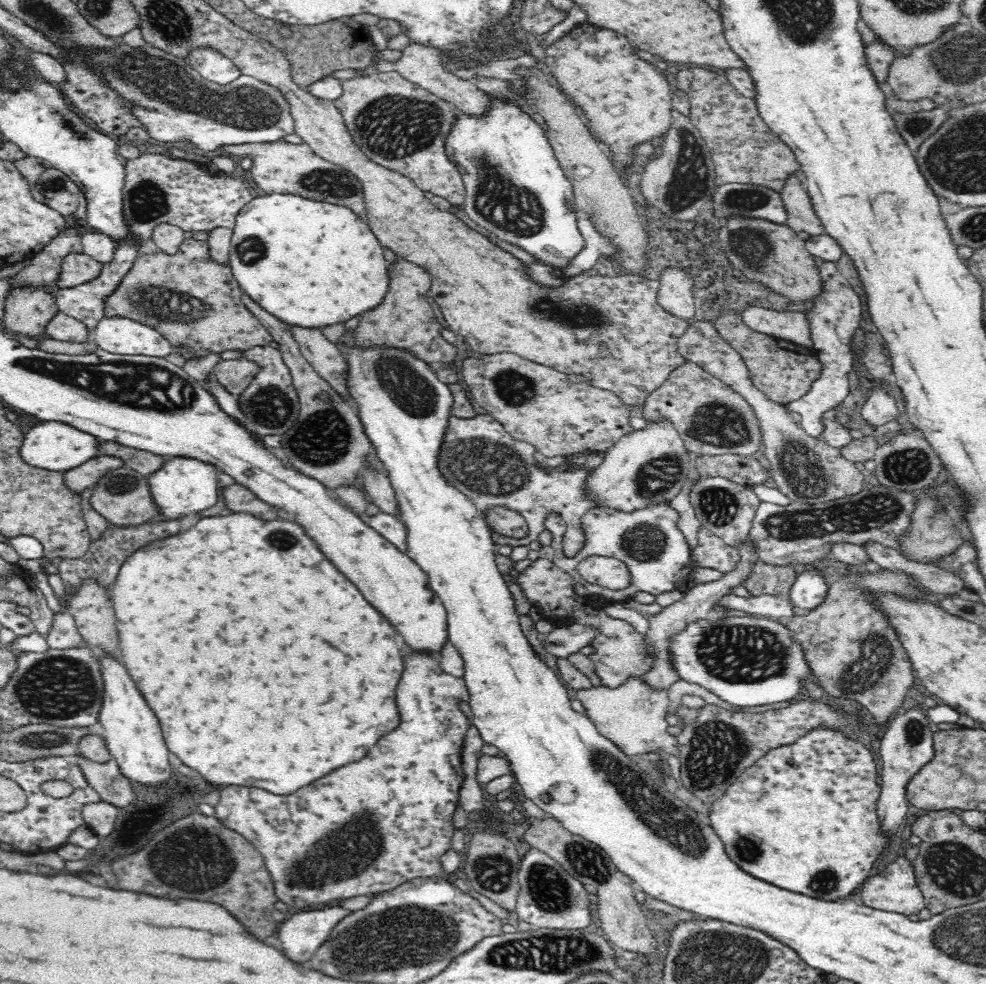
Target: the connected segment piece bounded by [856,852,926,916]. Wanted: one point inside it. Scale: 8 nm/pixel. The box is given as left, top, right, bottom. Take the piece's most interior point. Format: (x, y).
(895, 889)

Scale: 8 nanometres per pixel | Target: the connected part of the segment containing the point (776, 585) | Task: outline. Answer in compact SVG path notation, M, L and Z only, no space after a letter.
M762 562L752 572L752 578L746 582L746 588L756 594L772 594L772 596L786 596L790 584L796 580L794 568L772 568Z

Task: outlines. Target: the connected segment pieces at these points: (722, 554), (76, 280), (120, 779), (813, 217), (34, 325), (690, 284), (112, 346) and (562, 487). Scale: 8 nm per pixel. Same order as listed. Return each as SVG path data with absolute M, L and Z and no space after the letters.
M698 528L698 548L692 552L692 566L716 568L724 574L736 566L738 558L738 548L726 546L712 530Z
M76 254L66 258L64 262L64 274L62 280L58 282L60 290L68 290L68 288L76 288L88 282L94 282L102 276L104 264L96 262L94 258L86 256L86 254Z
M78 754L76 762L86 772L86 778L94 786L94 790L98 790L98 794L102 796L102 802L110 802L116 808L128 808L128 804L136 796L134 786L132 786L134 782L132 782L132 778L128 778L122 772L122 768L116 760L100 766L100 764L84 760Z
M790 178L788 180L788 186L782 190L780 200L782 200L784 214L786 214L784 226L788 230L792 230L794 234L806 232L812 238L822 236L822 232L826 228L824 228L822 220L818 218L818 214L816 214L816 210L812 206L812 198L804 190L800 178Z
M14 290L6 298L2 326L18 336L36 340L48 336L50 322L60 314L56 300L44 290Z
M666 266L660 272L660 296L658 302L672 314L692 320L694 318L694 278L678 268L678 266Z
M120 314L100 318L92 336L92 342L108 354L166 358L178 352L178 348L174 348L156 328Z
M452 416L442 450L442 474L460 492L468 494L480 512L488 506L502 504L518 510L524 516L526 524L530 526L530 534L526 538L500 538L494 534L494 544L498 546L530 546L544 532L542 524L546 512L560 512L566 520L562 548L568 558L574 558L586 546L586 534L582 528L584 516L592 508L604 506L604 502L588 488L588 480L596 470L572 466L558 466L550 470L548 466L540 466L536 462L534 452L536 448L532 444L510 438L500 422L496 422L492 416L476 416L470 420Z

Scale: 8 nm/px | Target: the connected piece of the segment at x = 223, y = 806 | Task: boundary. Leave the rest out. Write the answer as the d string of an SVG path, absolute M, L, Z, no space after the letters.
M410 648L408 654L404 656L404 672L402 678L398 682L396 688L396 704L398 704L398 714L400 714L400 724L386 736L382 736L368 752L364 758L360 758L358 762L350 762L338 770L332 770L330 774L326 774L324 778L314 780L312 784L292 792L292 794L272 794L264 788L254 788L254 786L238 786L238 784L230 784L226 788L222 788L220 792L220 802L216 804L216 816L218 820L222 820L228 828L234 828L238 832L242 832L242 836L246 836L246 840L250 840L260 854L266 860L266 870L270 872L274 884L276 884L276 894L278 898L294 908L308 908L312 904L326 904L332 900L346 900L346 898L354 898L354 896L362 896L362 894L386 894L406 882L412 880L428 880L428 878L444 878L448 880L450 876L446 876L444 872L444 864L442 864L442 854L446 848L450 848L452 844L452 836L456 832L454 828L454 814L456 808L460 806L460 786L464 780L464 748L466 748L466 734L470 732L470 728L474 726L472 718L468 716L470 708L470 686L466 684L464 678L454 678L450 674L446 674L442 670L442 662L440 662L440 652L434 648Z

